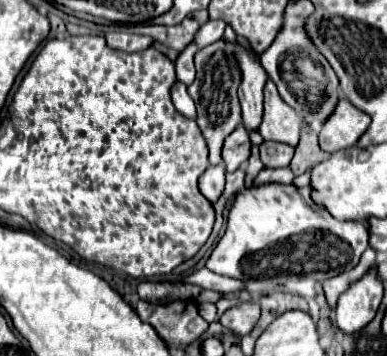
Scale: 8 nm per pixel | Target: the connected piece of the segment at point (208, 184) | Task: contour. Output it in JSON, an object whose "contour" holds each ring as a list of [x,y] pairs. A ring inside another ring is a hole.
{"contour":[[[210,166],[204,176],[200,176],[200,192],[210,200],[216,202],[224,190],[224,168]]]}

